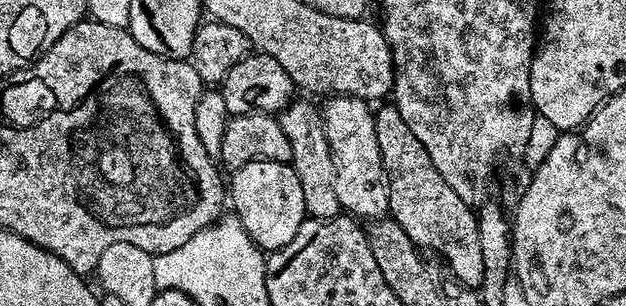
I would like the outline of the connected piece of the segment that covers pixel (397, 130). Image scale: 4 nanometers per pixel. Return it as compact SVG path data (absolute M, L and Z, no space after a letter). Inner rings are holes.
M393 105L377 108L374 116L376 129L376 145L380 145L382 167L390 182L389 218L396 220L400 229L408 233L415 247L435 251L446 258L450 271L462 282L466 289L481 288L484 281L483 254L480 251L480 233L478 232L478 215L471 204L465 203L440 177L436 165L432 165L432 157L428 157L428 149L420 145L416 133L408 129L404 117L400 117L398 108Z

